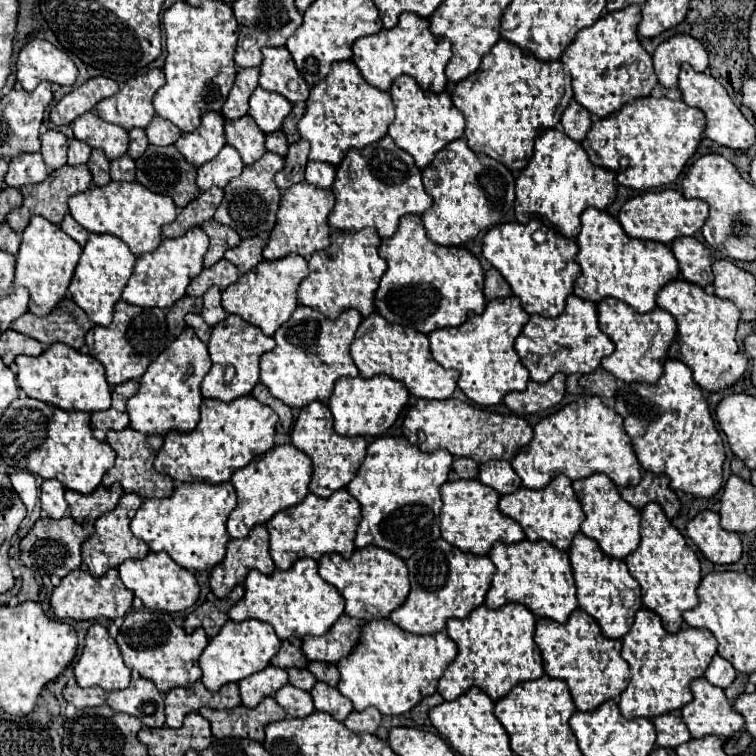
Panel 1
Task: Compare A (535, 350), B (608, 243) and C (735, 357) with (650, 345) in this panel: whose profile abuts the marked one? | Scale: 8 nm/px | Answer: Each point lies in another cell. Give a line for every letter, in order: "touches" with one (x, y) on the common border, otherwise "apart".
A: touches (604, 333)
B: touches (626, 304)
C: touches (675, 324)

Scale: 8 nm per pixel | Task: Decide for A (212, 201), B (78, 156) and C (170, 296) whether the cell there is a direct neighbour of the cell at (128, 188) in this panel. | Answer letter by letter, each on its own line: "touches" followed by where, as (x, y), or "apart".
A: touches (168, 223)
B: apart
C: touches (150, 251)

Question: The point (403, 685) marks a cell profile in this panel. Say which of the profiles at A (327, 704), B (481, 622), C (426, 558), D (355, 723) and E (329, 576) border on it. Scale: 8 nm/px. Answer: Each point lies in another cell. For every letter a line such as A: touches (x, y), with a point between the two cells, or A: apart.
A: touches (345, 696)
B: touches (452, 660)
C: touches (411, 631)
D: touches (369, 707)
E: touches (376, 619)

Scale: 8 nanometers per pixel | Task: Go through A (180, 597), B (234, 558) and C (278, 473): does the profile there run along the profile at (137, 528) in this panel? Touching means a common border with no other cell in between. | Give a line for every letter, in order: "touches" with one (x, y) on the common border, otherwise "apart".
A: touches (173, 559)
B: touches (223, 557)
C: touches (232, 510)

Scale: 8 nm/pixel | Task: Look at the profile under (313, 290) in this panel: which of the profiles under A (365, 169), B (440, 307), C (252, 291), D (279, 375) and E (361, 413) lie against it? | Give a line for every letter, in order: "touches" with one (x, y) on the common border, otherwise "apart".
A: touches (360, 229)
B: touches (382, 274)
C: touches (301, 281)
D: touches (327, 315)
E: apart

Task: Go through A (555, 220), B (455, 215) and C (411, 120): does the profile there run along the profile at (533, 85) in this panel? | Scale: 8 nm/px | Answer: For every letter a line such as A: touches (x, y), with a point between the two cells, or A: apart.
A: touches (534, 144)
B: touches (486, 155)
C: touches (459, 110)

